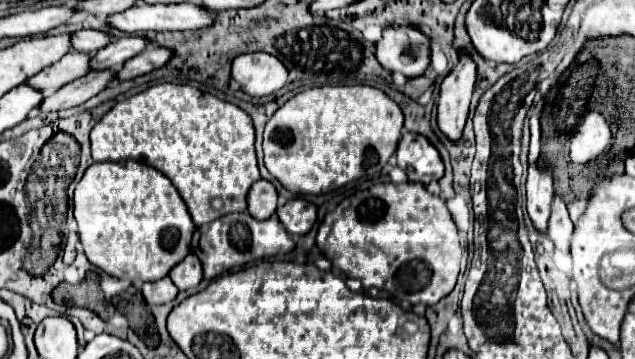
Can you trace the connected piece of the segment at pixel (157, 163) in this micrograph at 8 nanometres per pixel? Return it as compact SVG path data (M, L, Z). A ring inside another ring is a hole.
M156 84L118 102L92 128L90 140L94 162L140 160L166 174L184 198L196 226L228 212L244 212L248 190L260 180L250 116L242 108L186 84ZM212 198L222 198L222 210L210 206Z

